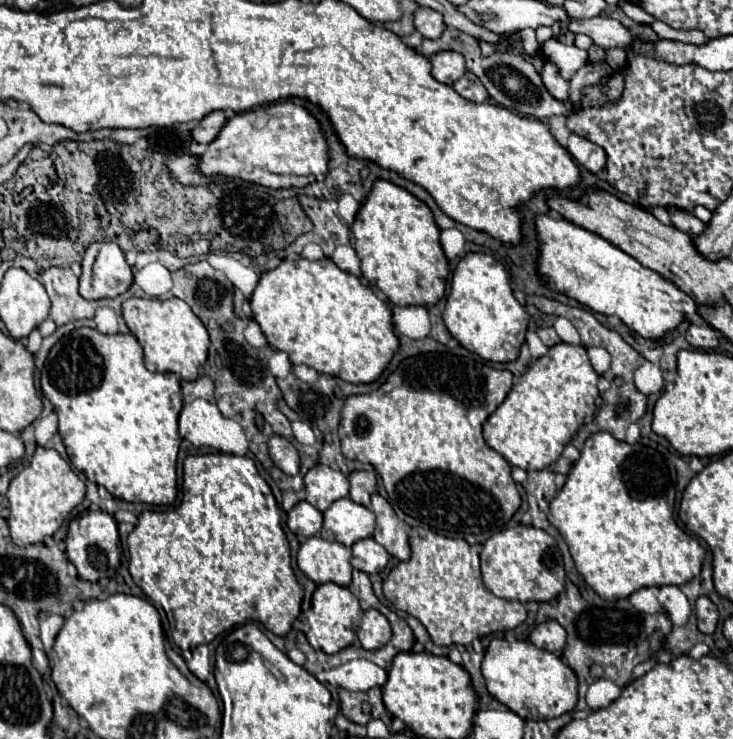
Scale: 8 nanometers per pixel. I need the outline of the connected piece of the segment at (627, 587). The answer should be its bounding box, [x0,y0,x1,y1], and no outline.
[548,431,706,599]

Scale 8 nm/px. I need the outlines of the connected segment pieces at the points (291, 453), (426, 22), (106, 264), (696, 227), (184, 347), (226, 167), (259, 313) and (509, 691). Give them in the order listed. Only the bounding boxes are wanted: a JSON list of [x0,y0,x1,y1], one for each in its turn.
[[268,435,298,475],[414,7,446,39],[80,243,132,299],[670,209,706,237],[122,297,210,381],[200,101,328,189],[250,257,400,383],[482,639,578,719]]

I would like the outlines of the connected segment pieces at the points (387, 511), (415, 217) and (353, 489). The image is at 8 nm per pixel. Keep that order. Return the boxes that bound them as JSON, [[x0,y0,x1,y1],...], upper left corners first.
[[372,493,410,561],[350,179,448,307],[350,471,376,507]]

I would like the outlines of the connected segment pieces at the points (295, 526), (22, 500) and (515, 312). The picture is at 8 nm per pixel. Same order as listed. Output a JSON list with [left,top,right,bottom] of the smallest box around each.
[[286,501,322,537],[8,447,86,545],[442,253,530,363]]

